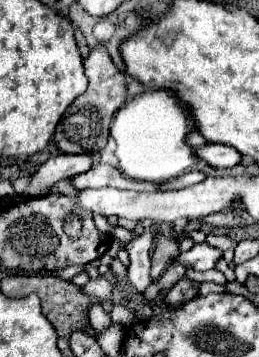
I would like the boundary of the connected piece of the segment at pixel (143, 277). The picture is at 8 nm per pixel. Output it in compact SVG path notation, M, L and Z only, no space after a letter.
M146 226L142 236L136 236L128 246L128 254L130 254L130 266L128 266L128 280L130 284L138 290L144 292L150 284L150 248L154 244L154 236L152 230Z

